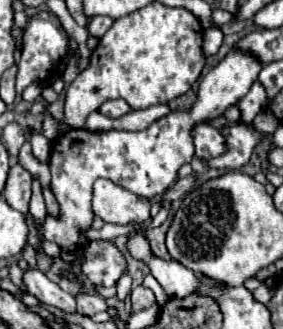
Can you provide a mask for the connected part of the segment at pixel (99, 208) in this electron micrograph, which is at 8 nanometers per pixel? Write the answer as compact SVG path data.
M108 179L94 183L92 211L106 223L126 225L130 221L150 221L150 201Z

